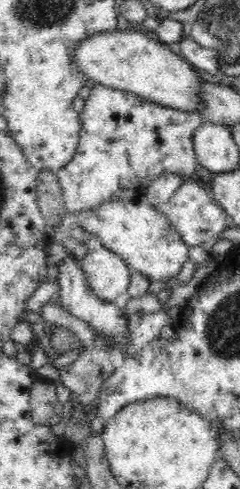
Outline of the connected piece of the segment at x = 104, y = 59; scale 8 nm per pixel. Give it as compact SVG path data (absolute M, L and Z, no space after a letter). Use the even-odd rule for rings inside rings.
M141 27L94 32L71 51L71 61L97 85L132 92L144 100L190 112L197 112L198 104L201 104L199 83L204 81L204 77L208 78L202 74L198 76L185 58L179 58L167 44Z

